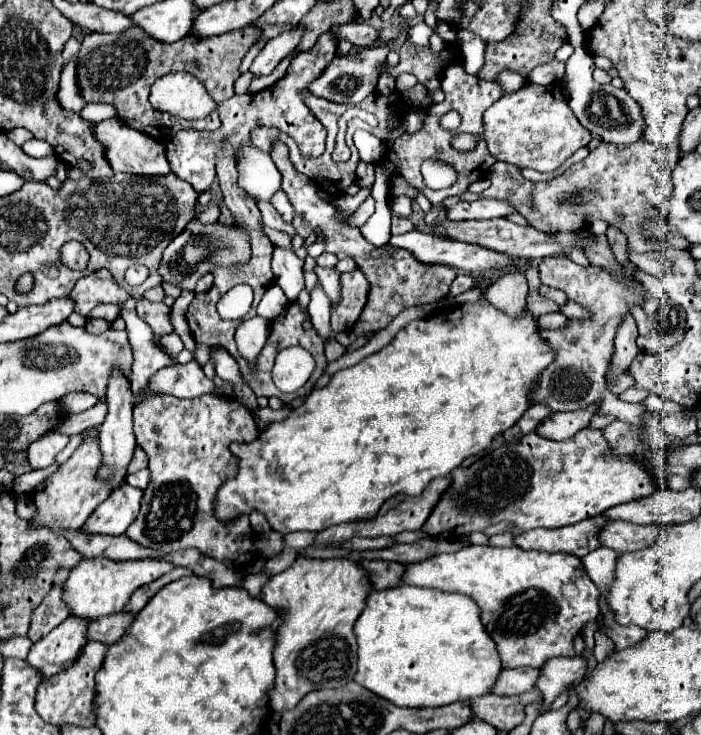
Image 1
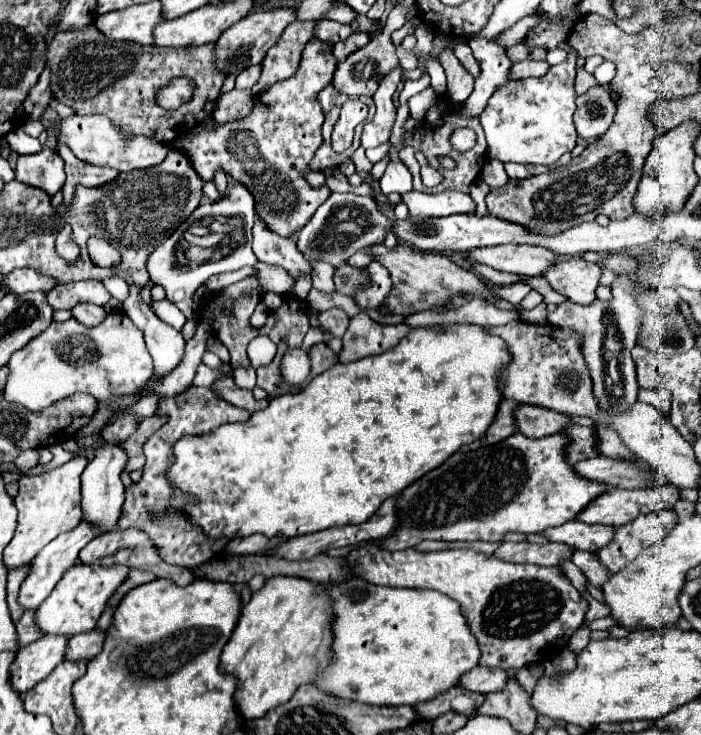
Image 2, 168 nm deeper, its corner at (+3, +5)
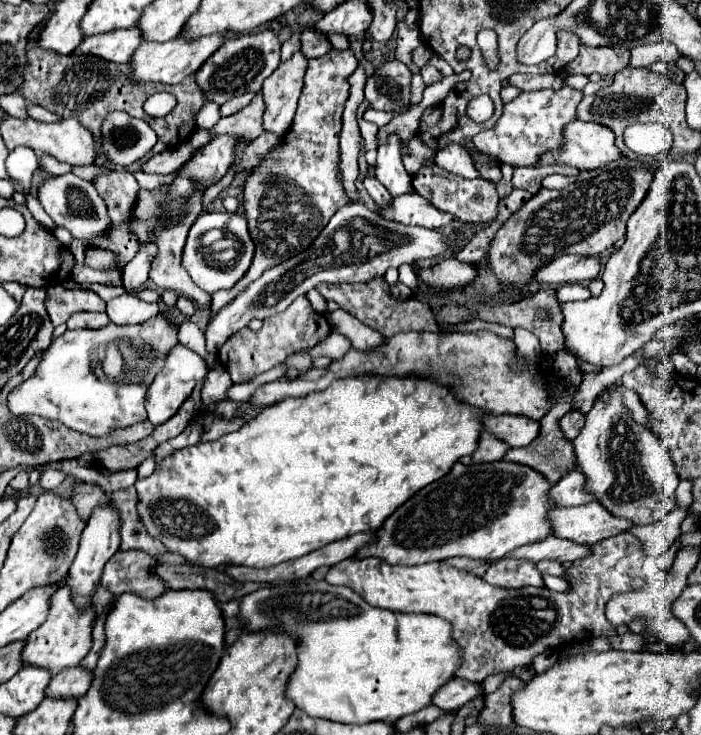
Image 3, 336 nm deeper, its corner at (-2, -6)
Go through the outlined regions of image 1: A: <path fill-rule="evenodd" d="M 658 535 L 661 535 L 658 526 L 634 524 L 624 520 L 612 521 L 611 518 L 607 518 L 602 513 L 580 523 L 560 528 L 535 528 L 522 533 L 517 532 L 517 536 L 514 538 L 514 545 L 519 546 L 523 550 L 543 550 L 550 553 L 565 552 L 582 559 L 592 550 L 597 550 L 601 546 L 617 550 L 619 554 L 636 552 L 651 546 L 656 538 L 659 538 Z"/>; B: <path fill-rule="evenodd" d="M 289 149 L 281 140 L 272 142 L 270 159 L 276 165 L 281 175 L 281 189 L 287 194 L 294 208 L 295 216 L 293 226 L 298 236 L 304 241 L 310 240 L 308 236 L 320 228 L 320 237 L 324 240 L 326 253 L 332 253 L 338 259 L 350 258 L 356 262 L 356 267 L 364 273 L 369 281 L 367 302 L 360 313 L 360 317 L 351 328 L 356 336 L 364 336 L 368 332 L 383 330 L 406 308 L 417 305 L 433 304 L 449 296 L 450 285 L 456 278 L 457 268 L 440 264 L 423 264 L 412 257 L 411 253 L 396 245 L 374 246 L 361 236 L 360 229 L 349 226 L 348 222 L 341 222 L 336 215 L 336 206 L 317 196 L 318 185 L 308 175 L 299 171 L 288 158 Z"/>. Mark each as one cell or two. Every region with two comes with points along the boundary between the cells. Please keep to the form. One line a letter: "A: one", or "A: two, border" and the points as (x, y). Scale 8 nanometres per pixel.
A: two, border (612, 521), (599, 532), (599, 542), (601, 545)
B: one

